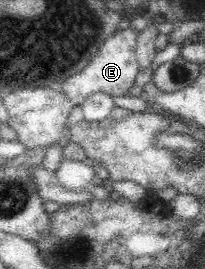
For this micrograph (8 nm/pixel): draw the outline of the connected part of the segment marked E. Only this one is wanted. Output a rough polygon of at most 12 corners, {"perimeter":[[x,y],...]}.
{"perimeter":[[115,31],[62,92],[80,106],[92,93],[131,94],[138,34]]}

